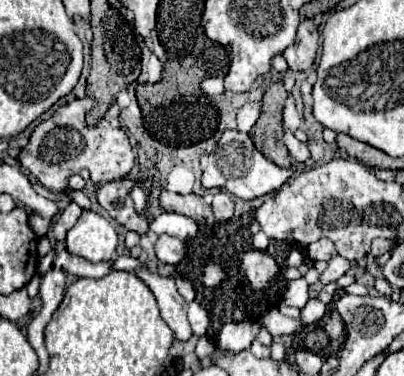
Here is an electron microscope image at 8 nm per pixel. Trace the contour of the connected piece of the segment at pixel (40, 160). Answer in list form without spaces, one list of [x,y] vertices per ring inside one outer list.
[[[84,97],[60,105],[48,121],[34,129],[30,143],[20,153],[24,169],[30,169],[30,175],[34,175],[52,193],[64,191],[68,177],[80,173],[80,169],[88,169],[94,183],[106,183],[124,179],[134,167],[134,153],[128,135],[120,127],[112,127],[106,119],[100,119],[94,127],[86,125],[86,103],[94,101]]]

